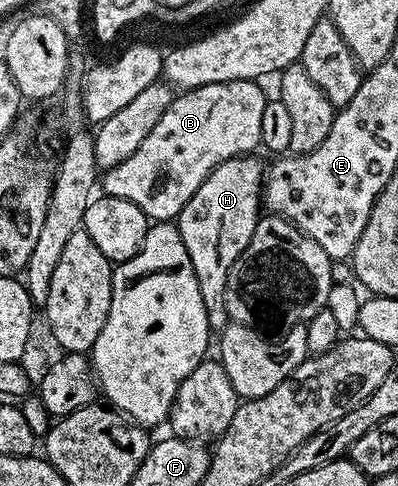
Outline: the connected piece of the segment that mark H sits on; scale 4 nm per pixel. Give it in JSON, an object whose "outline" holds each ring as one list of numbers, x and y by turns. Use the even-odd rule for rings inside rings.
{"outline":[[254,154,238,155,217,165,217,169,205,177,201,189,189,197,177,220,181,241,185,241,189,261,193,261,193,273,197,273,197,289,201,289,201,301,205,301,205,313,212,329,222,329,229,322,225,305,229,269,233,269,233,261,245,253,245,245,249,245,253,229,257,229,261,218,265,163,255,158]]}

